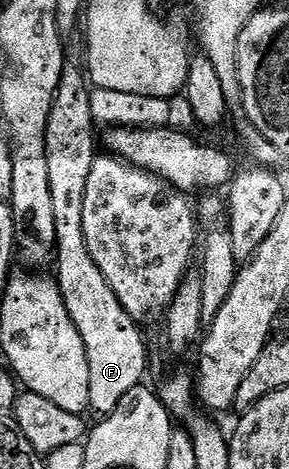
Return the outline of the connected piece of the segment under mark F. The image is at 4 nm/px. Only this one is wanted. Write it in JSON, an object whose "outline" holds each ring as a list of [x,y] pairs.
{"outline":[[[67,63],[66,69],[54,92],[54,104],[48,114],[46,127],[46,157],[48,158],[48,187],[52,192],[52,211],[56,217],[56,265],[58,264],[58,289],[64,298],[64,306],[76,322],[76,330],[80,330],[80,338],[84,338],[84,350],[88,354],[88,398],[89,411],[99,412],[105,418],[120,406],[120,398],[128,394],[128,390],[139,387],[146,376],[146,340],[142,337],[139,321],[134,320],[124,306],[120,306],[120,298],[108,286],[108,278],[100,274],[100,266],[92,262],[92,254],[88,254],[88,242],[84,242],[84,190],[88,186],[88,173],[92,171],[92,162],[96,155],[96,123],[90,105],[92,88],[88,76],[74,65]]]}

